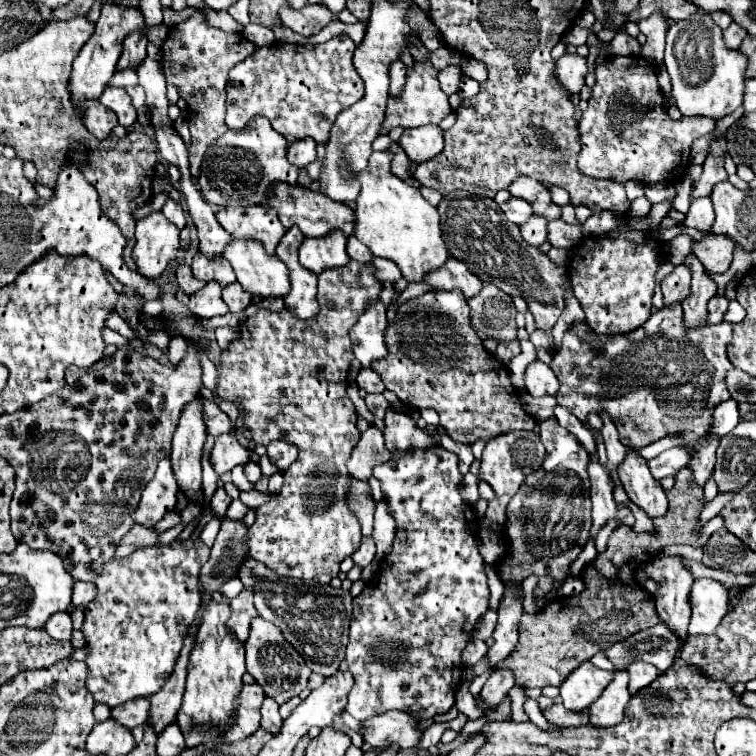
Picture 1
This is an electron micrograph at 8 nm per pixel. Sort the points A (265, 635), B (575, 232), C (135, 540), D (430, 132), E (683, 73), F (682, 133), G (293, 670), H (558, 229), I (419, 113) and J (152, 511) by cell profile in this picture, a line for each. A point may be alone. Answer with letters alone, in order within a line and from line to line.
A G
B H
C
D
E
F
I
J

